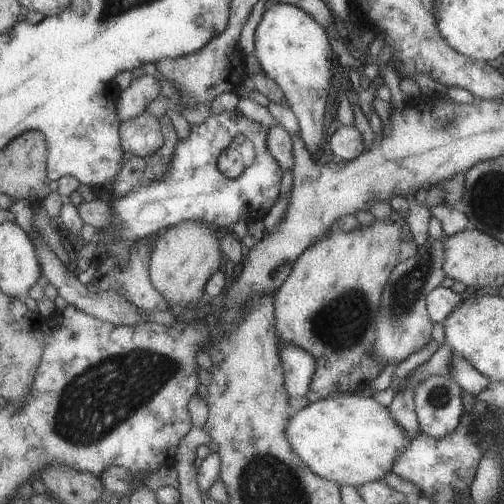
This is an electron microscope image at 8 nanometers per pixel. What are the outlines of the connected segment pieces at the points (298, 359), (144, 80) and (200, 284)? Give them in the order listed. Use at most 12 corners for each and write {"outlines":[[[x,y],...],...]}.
{"outlines":[[[280,345],[290,397],[306,397],[315,358],[296,345]],[[152,75],[135,78],[119,91],[120,122],[146,112],[160,94],[160,82]],[[178,223],[151,252],[149,279],[170,304],[204,301],[221,242]]]}

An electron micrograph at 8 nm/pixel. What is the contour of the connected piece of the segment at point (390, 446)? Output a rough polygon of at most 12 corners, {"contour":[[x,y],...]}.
{"contour":[[347,393],[292,414],[314,474],[385,479],[411,438],[389,407]]}

